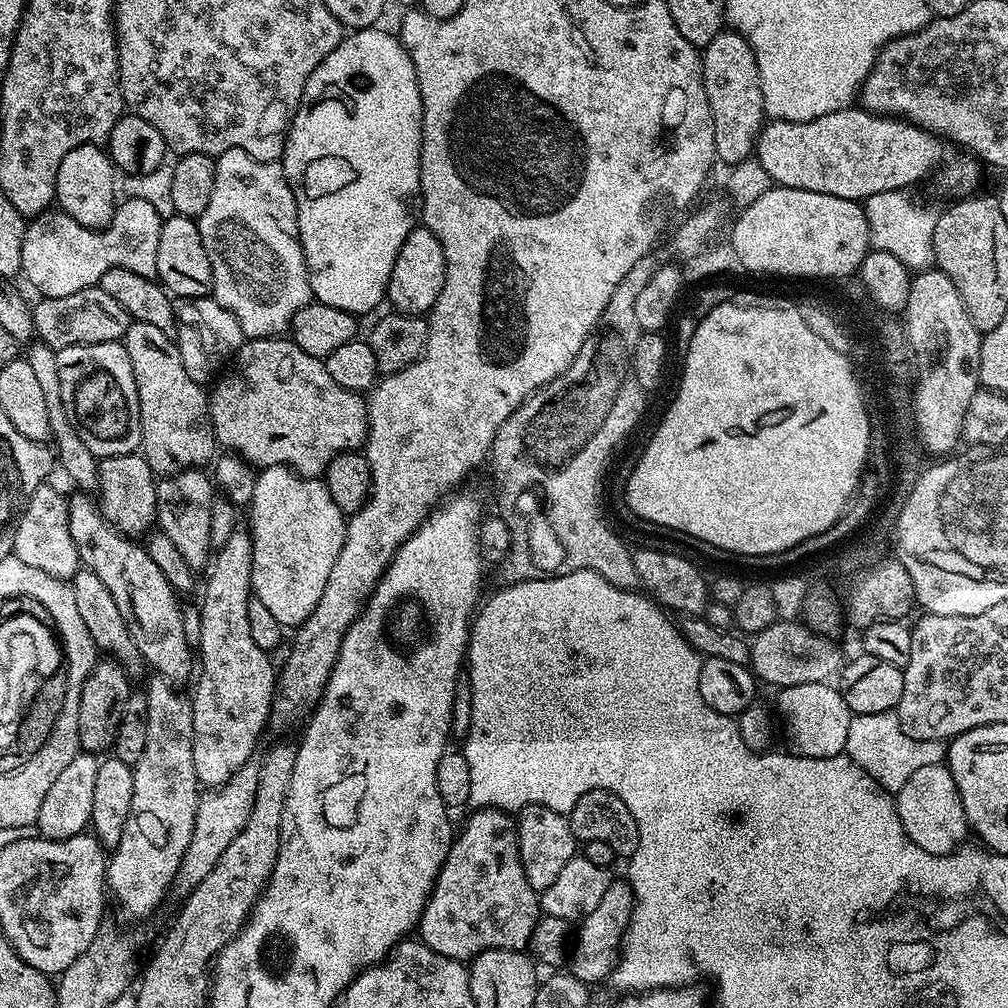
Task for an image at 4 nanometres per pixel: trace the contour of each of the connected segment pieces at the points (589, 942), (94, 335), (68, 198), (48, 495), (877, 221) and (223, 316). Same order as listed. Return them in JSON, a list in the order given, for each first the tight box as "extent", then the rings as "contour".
[{"extent":[570,879,632,986],"contour":[[[613,879],[611,886],[602,894],[598,906],[590,910],[579,921],[580,933],[574,936],[574,951],[570,956],[570,971],[582,983],[595,986],[609,979],[620,960],[620,946],[624,942],[624,931],[632,917],[632,888],[623,879]]]},{"extent":[32,287,132,350],"contour":[[[100,287],[78,290],[78,294],[66,294],[66,298],[37,299],[32,304],[32,317],[39,343],[57,350],[75,344],[101,344],[123,341],[126,330],[132,325],[132,317],[122,305],[110,298]]]},{"extent":[55,144,118,230],"contour":[[[83,144],[66,154],[56,171],[55,203],[59,211],[70,214],[74,222],[97,230],[116,219],[118,207],[118,169],[101,145]]]},{"extent":[12,482,82,582],"contour":[[[45,482],[39,484],[30,498],[30,502],[24,507],[23,514],[18,520],[18,530],[14,534],[14,546],[12,555],[22,558],[30,566],[37,567],[38,570],[46,570],[54,578],[68,582],[80,571],[82,565],[78,546],[74,546],[74,538],[70,538],[70,514],[68,513],[69,497],[63,496],[56,488],[51,488],[51,483]]]},{"extent":[863,191,937,273],"contour":[[[907,191],[870,194],[863,200],[866,222],[870,226],[870,245],[875,251],[894,254],[902,266],[913,273],[927,272],[936,263],[934,254],[934,226],[937,209],[919,208]]]},{"extent":[176,298,246,384],"contour":[[[200,298],[195,303],[187,304],[190,305],[186,308],[186,314],[181,313],[178,318],[176,341],[182,354],[186,374],[189,374],[194,381],[206,384],[225,367],[246,337],[241,326],[238,325],[238,320],[215,300]]]}]

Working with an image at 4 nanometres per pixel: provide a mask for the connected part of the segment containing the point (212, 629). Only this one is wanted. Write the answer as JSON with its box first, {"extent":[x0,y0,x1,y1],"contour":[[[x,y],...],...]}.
{"extent":[190,530,278,788],"contour":[[[237,530],[230,534],[230,538],[226,542],[226,546],[217,549],[214,554],[214,559],[211,561],[210,567],[207,569],[208,581],[204,584],[204,601],[198,604],[200,614],[204,617],[202,622],[202,642],[198,649],[198,660],[204,665],[199,665],[198,675],[196,680],[196,693],[191,693],[190,699],[192,702],[192,717],[194,718],[194,770],[196,778],[201,785],[208,788],[219,788],[225,784],[228,779],[236,773],[243,764],[249,763],[253,759],[252,751],[256,748],[256,743],[260,740],[260,735],[264,732],[264,727],[269,727],[270,717],[272,715],[272,699],[276,697],[276,686],[278,683],[278,668],[272,665],[273,657],[269,653],[264,652],[258,645],[255,644],[254,638],[250,635],[250,602],[254,599],[252,590],[252,563],[254,562],[254,550],[252,549],[252,533],[248,530]]]}

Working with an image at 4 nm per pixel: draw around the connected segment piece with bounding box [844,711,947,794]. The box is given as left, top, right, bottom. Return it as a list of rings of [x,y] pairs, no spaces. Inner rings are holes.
[[[895,711],[882,714],[853,716],[847,735],[845,755],[866,770],[884,789],[895,794],[906,784],[907,779],[925,766],[938,765],[947,757],[947,745],[940,740],[910,738],[902,730]]]

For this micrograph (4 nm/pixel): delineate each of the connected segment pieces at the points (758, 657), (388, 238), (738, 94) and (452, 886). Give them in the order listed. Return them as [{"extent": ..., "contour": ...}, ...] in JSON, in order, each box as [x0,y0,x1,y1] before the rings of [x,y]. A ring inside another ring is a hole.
[{"extent":[748,619,846,689],"contour":[[[777,619],[775,624],[766,626],[766,630],[751,637],[748,649],[750,671],[757,681],[773,684],[773,689],[789,688],[799,684],[818,682],[823,684],[839,677],[846,656],[840,653],[835,639],[815,632],[803,622],[795,624],[792,620]],[[832,676],[832,677],[831,677]]]},{"extent":[282,27,422,314],"contour":[[[383,27],[357,28],[349,31],[339,46],[330,50],[326,58],[312,71],[310,78],[304,83],[304,93],[300,99],[298,110],[288,128],[284,141],[282,163],[288,179],[290,190],[296,199],[298,214],[298,234],[302,242],[302,250],[308,267],[308,281],[312,287],[315,303],[334,306],[338,310],[346,310],[353,314],[372,312],[386,300],[390,270],[394,270],[394,258],[398,258],[398,250],[402,250],[402,242],[406,242],[406,234],[417,227],[418,197],[420,194],[420,143],[422,142],[422,98],[418,90],[418,78],[414,70],[414,62],[410,62],[410,54],[400,42],[399,35],[383,32]]]},{"extent":[700,30,766,166],"contour":[[[721,30],[702,50],[700,73],[704,79],[710,114],[714,118],[714,150],[722,165],[735,166],[753,155],[760,129],[766,123],[758,64],[752,48],[731,30]]]},{"extent":[418,808,540,962],"contour":[[[477,808],[471,813],[468,825],[455,833],[448,851],[446,862],[428,895],[428,904],[420,916],[418,936],[423,943],[446,958],[461,962],[471,962],[473,958],[487,948],[494,950],[514,950],[523,952],[534,934],[534,926],[540,919],[540,898],[526,882],[522,870],[518,838],[516,837],[516,820],[503,808]]]}]

